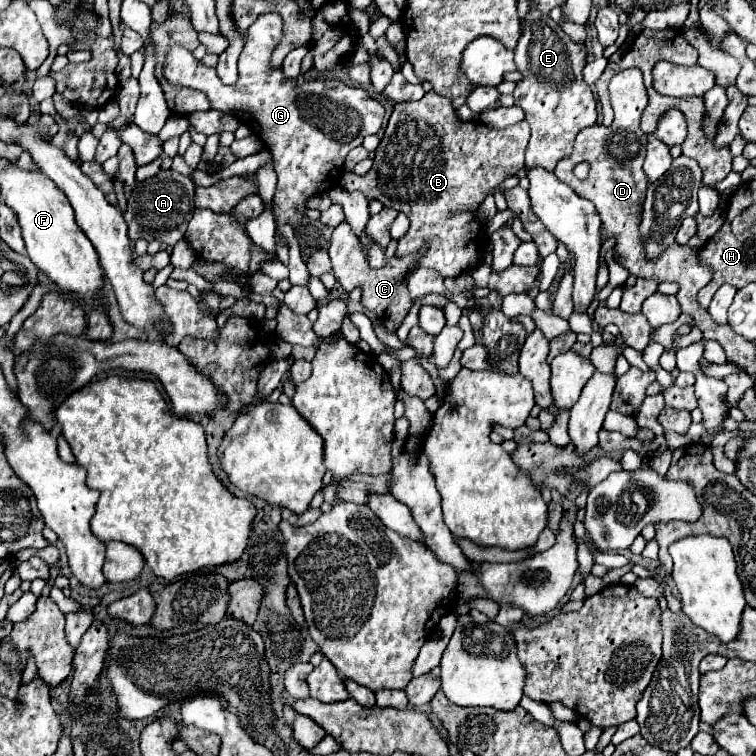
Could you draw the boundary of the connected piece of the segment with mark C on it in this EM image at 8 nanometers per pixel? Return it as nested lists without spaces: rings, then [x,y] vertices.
[[[343,221],[333,231],[333,239],[331,239],[331,247],[329,247],[329,257],[331,257],[331,263],[333,263],[333,273],[335,273],[337,281],[343,285],[343,289],[351,291],[355,287],[361,287],[363,289],[363,297],[361,297],[363,307],[365,309],[373,309],[389,331],[397,331],[397,327],[401,325],[403,317],[411,309],[411,301],[413,299],[409,297],[409,291],[407,291],[407,279],[417,269],[417,265],[415,265],[417,255],[409,255],[409,257],[401,257],[401,259],[393,257],[385,267],[369,269],[365,253],[361,251],[359,239],[351,231],[349,223]]]

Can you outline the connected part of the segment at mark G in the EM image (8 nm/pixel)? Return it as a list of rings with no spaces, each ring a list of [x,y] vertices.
[[[263,13],[263,15],[259,15],[257,21],[247,29],[245,49],[239,55],[239,79],[231,87],[221,83],[221,79],[217,77],[215,67],[203,65],[201,61],[197,61],[183,47],[173,47],[169,51],[163,75],[165,75],[167,81],[171,81],[175,85],[185,85],[185,87],[203,91],[209,97],[209,103],[211,103],[213,109],[223,111],[223,113],[235,113],[239,117],[245,115],[245,119],[257,127],[259,137],[273,151],[273,165],[275,165],[275,173],[277,173],[277,179],[279,179],[277,189],[275,189],[275,197],[273,197],[275,221],[279,225],[289,223],[291,227],[297,227],[305,217],[307,199],[317,195],[317,193],[323,193],[323,191],[329,191],[329,189],[337,187],[337,181],[341,179],[341,173],[343,173],[345,155],[353,147],[361,145],[365,135],[377,133],[381,129],[385,109],[377,99],[371,99],[365,93],[365,89],[349,87],[337,77],[303,81],[301,85],[297,83],[297,79],[285,77],[281,67],[275,69],[271,65],[271,55],[273,55],[275,47],[279,45],[281,37],[283,37],[283,19],[281,19],[281,15],[279,13]]]

